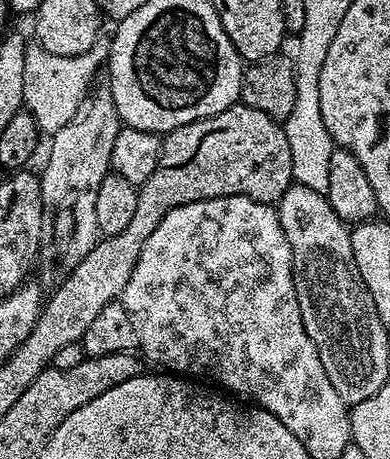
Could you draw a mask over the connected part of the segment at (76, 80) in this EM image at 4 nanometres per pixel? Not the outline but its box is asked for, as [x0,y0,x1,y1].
[23,38,109,133]

